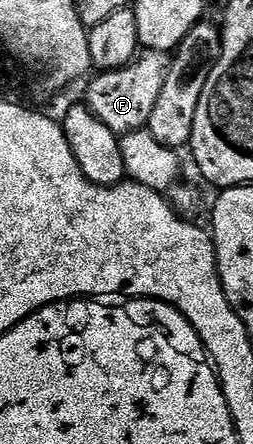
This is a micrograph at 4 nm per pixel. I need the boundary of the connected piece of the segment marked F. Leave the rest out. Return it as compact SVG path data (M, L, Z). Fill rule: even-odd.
M142 50L126 67L94 74L88 80L89 92L84 102L91 113L95 113L95 117L99 117L99 121L103 121L103 125L118 137L128 131L140 131L148 124L151 109L155 109L155 101L159 101L159 93L163 93L163 81L167 81L170 64L166 52Z

